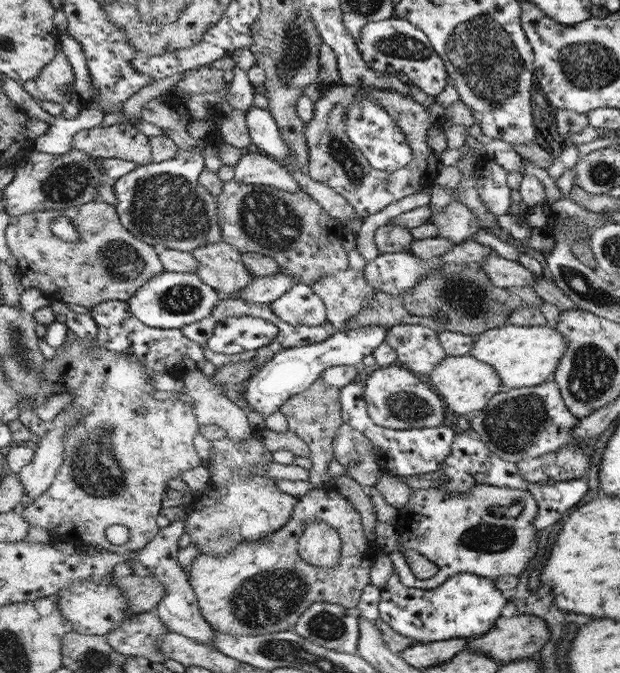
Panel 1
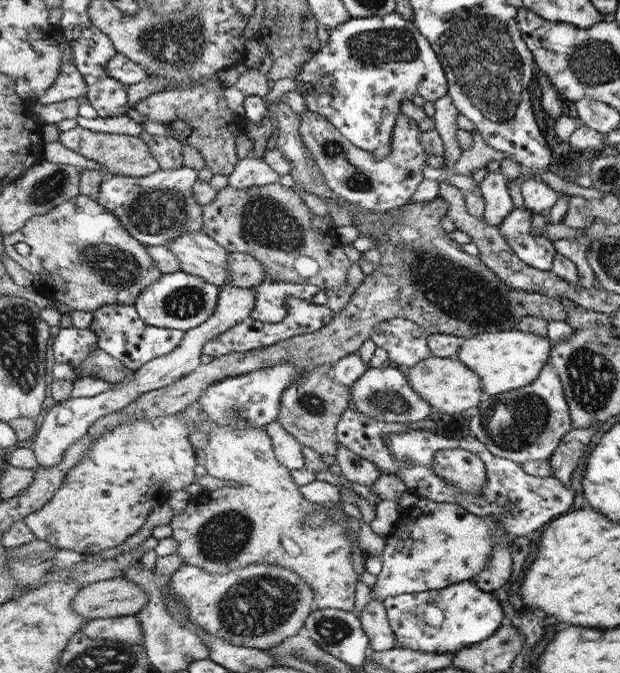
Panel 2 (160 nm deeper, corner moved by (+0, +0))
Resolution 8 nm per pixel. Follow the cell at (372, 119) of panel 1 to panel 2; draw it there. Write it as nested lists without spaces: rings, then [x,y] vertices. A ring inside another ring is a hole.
[[[397,12],[382,16],[350,18],[337,26],[329,42],[318,54],[303,64],[296,75],[297,91],[304,97],[305,110],[315,112],[329,121],[352,145],[376,157],[386,157],[392,147],[395,123],[401,114],[404,100],[412,100],[416,94],[428,102],[434,102],[446,94],[447,73],[439,55],[430,41],[419,31],[414,22]]]

